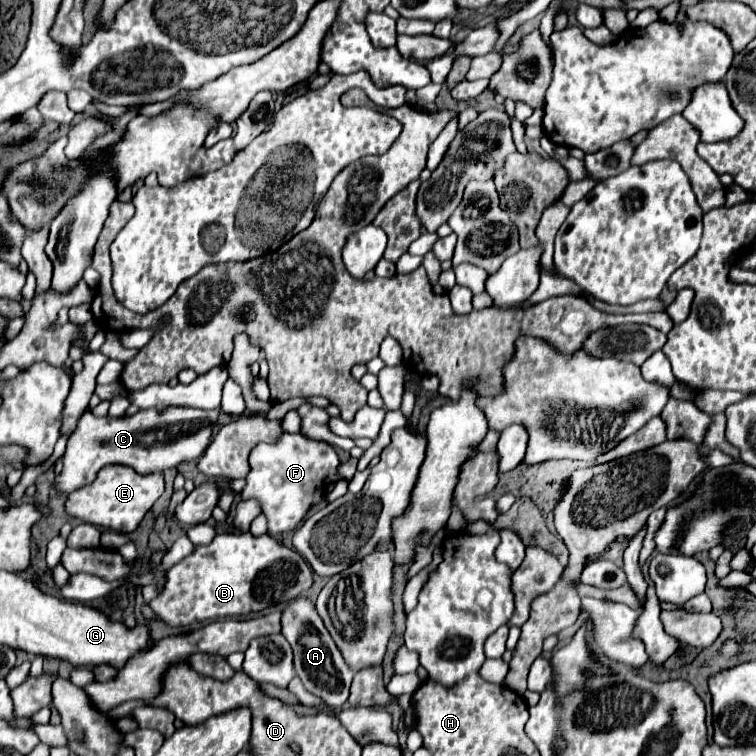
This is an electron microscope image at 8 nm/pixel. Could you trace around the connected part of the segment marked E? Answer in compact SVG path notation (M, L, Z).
M107 465L97 473L93 483L83 485L83 487L79 487L73 493L67 495L65 511L71 517L77 517L77 519L81 519L85 523L111 527L115 531L129 533L139 525L143 515L159 499L159 495L163 493L163 487L165 487L163 473L139 475L137 471L133 471L127 465Z

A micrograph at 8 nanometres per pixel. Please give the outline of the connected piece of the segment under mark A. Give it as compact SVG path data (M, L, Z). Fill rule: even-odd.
M299 597L297 601L289 603L287 609L283 611L281 619L281 633L283 637L291 643L293 655L295 655L295 671L297 677L301 679L303 687L313 693L313 695L323 695L323 701L331 707L341 707L347 701L349 695L349 685L353 679L353 671L345 665L337 645L329 637L329 631L325 629L321 617L315 611L315 605L309 599ZM323 691L323 693L321 693Z

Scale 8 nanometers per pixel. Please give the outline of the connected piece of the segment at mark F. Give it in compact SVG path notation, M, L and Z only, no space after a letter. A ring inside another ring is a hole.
M285 433L277 445L257 445L249 455L249 465L251 471L247 475L247 485L241 491L241 499L259 501L261 511L267 515L271 535L295 531L305 521L311 507L321 503L341 479L341 461L335 449L325 441L315 441L303 433Z

